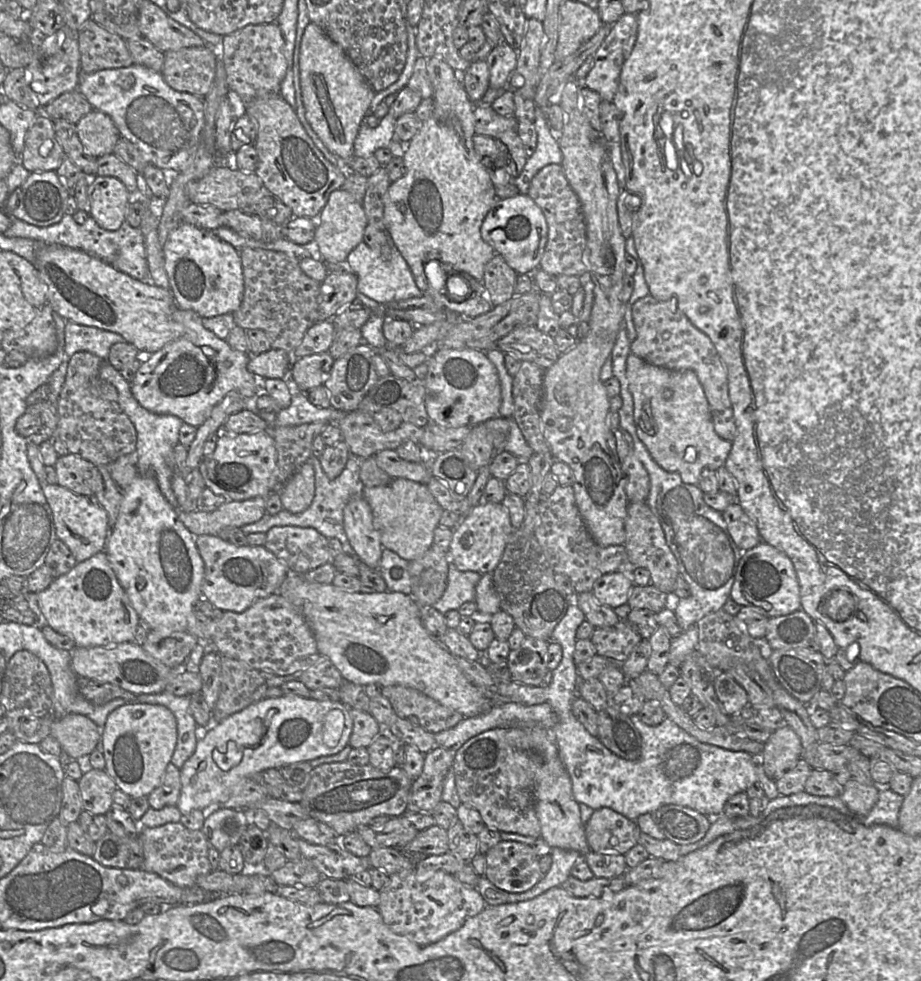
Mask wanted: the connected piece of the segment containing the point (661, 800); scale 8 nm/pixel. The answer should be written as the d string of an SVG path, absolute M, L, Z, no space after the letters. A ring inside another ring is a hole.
M571 602L552 631L550 640L560 644L562 659L552 671L551 683L546 687L546 702L557 716L551 732L559 757L570 776L574 799L578 804L583 803L594 810L610 808L634 822L640 815L653 813L667 804L685 806L710 818L722 814L731 796L744 792L758 780L757 757L745 751L702 743L668 717L656 726L649 726L633 714L630 716L631 721L641 735L641 756L630 761L612 753L573 715L571 705L578 696L579 688L573 653L576 630L584 620L583 612L575 602Z

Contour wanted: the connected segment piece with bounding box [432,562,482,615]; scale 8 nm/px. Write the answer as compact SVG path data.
M450 562L446 590L432 607L444 615L450 610L458 610L466 602L475 601L476 586L481 576L477 572L460 571Z

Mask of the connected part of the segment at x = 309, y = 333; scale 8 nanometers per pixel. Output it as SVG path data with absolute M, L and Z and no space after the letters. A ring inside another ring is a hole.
M331 320L319 321L313 324L304 334L304 337L292 356L302 358L313 354L328 352L335 333L335 326Z

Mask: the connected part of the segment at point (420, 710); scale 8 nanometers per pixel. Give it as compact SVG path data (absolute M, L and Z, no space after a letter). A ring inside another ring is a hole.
M382 687L381 695L390 701L398 717L414 715L418 717L420 726L433 734L450 729L464 719L461 713L410 687Z

